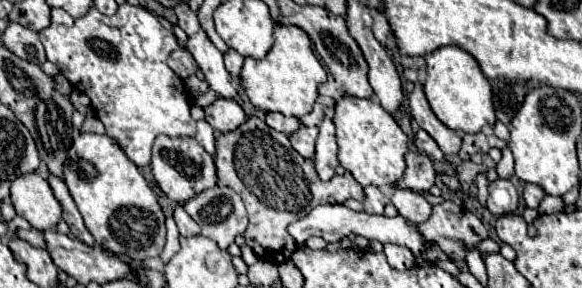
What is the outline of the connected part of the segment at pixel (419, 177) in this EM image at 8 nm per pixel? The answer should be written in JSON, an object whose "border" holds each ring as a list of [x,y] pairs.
{"border":[[[409,151],[405,155],[405,163],[407,163],[407,169],[403,175],[405,187],[409,187],[413,191],[429,191],[435,181],[433,161],[425,153]]]}

